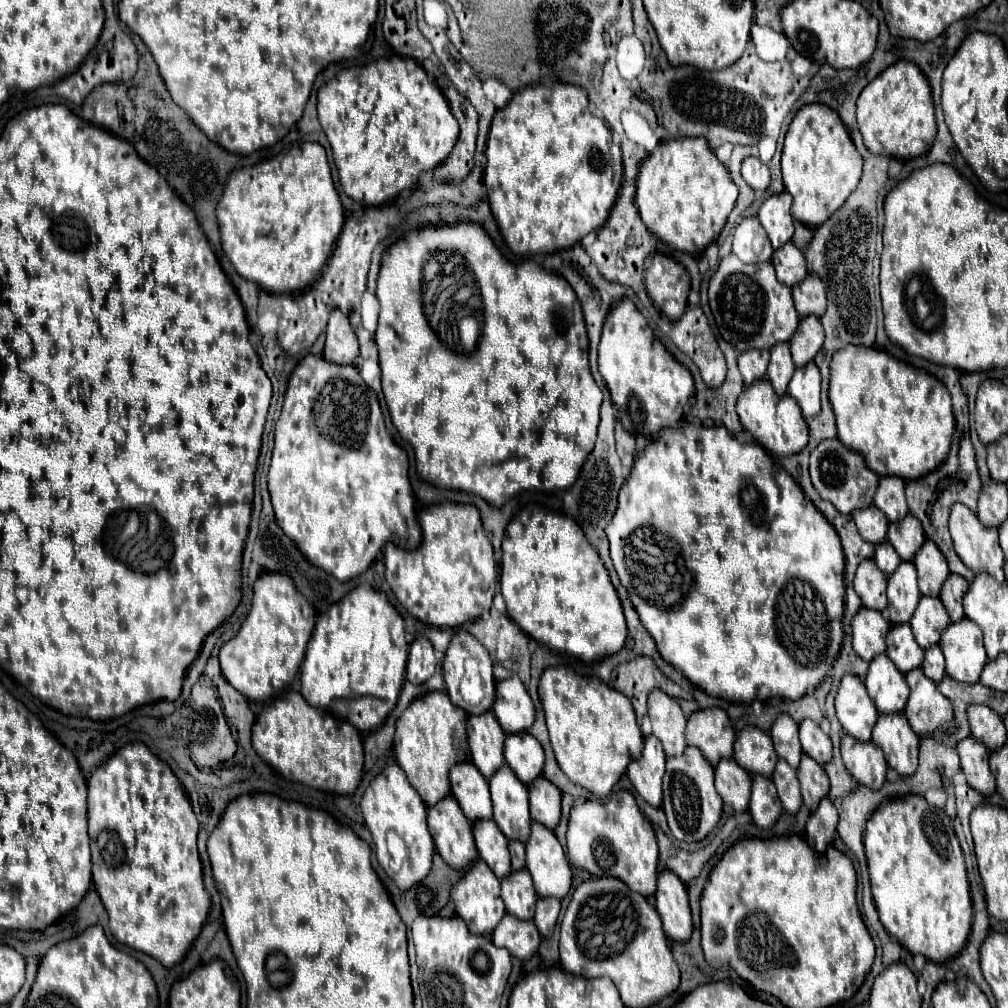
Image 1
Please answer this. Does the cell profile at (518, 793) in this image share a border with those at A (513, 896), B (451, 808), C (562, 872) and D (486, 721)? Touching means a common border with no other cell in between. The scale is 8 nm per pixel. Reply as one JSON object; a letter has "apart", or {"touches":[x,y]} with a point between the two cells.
{"A":"apart","B":"apart","C":{"touches":[529,832]},"D":{"touches":[495,770]}}

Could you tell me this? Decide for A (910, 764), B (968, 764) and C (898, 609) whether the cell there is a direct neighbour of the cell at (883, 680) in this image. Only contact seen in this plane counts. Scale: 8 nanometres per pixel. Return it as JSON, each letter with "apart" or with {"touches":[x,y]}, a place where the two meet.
{"A":{"touches":[891,712]},"B":"apart","C":"apart"}

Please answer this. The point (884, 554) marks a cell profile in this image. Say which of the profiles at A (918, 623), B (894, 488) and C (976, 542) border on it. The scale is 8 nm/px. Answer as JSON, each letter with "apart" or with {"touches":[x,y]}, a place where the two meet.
{"A":"apart","B":"apart","C":"apart"}

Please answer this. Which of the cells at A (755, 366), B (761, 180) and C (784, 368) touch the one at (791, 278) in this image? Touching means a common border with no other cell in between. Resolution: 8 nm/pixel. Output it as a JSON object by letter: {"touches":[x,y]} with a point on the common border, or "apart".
{"A":"apart","B":"apart","C":"apart"}

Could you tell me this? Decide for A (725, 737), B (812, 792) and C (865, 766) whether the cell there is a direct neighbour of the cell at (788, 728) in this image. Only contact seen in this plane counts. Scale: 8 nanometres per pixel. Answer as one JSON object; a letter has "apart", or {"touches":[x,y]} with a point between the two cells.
{"A":"apart","B":{"touches":[799,760]},"C":"apart"}

